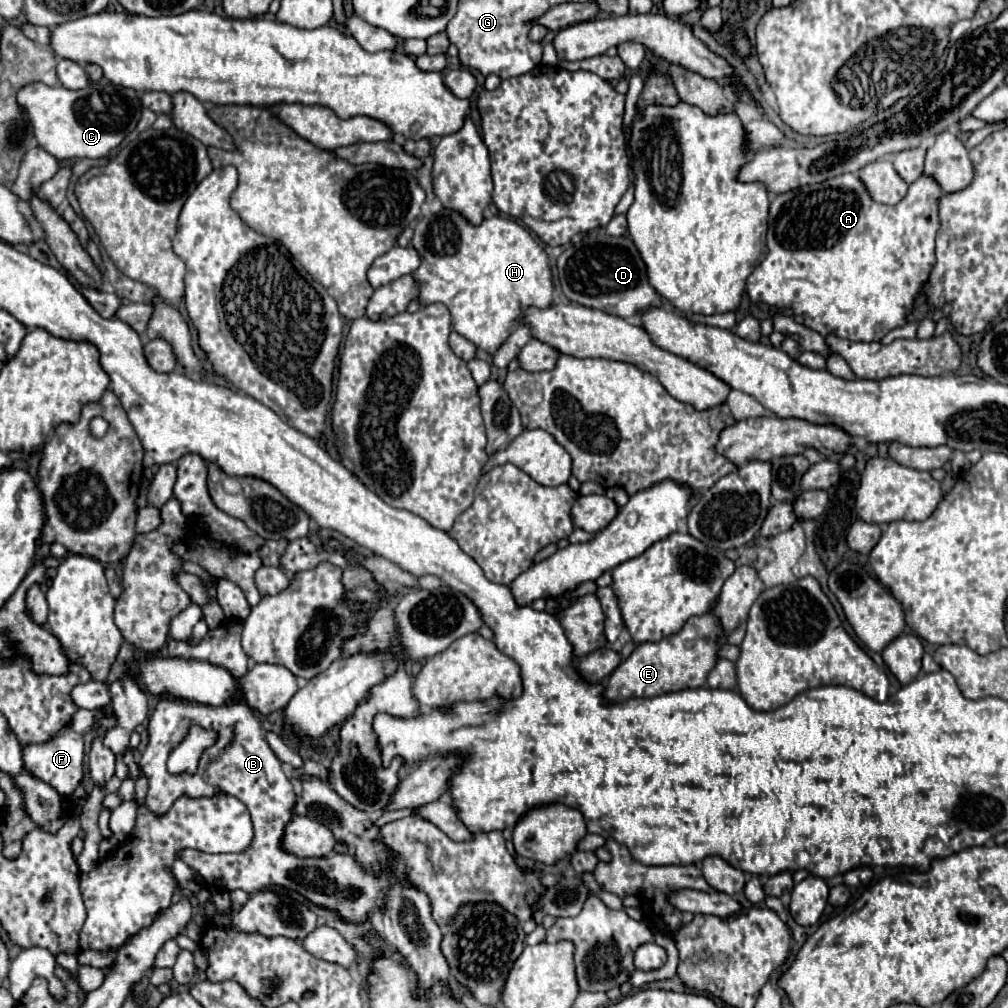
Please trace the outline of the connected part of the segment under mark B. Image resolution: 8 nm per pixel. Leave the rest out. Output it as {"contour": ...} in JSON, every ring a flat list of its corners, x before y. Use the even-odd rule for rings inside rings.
{"contour":[[162,697,154,711,152,711,152,725,148,723,148,745,146,751,142,753,142,769,150,781,150,789,146,795,146,807,158,815,162,815,164,811,168,811,168,807,180,797,180,795,192,795,192,797,200,797,200,795,214,795,216,791,224,791,236,799,240,799,246,809,252,815,252,823,254,823,254,839,252,845,244,851,244,853,220,853,220,855,208,855,208,853,200,853,200,851,182,851,180,859,184,863,188,863,200,877,204,877,206,883,222,887,222,889,244,889,246,893,252,893,256,889,266,889,268,885,280,885,286,889,294,889,300,895,304,895,306,899,310,899,316,905,334,909,340,913,342,919,352,921,352,923,360,923,370,915,370,907,376,907,376,899,384,899,384,887,388,887,386,877,376,877,376,875,364,875,364,871,360,871,360,863,356,863,356,859,352,859,352,855,340,855,334,853,332,857,316,857,316,859,300,859,296,855,290,855,286,851,280,849,280,839,284,833,284,827,288,823,288,819,292,819,292,807,296,803,296,793,294,787,290,783,290,779,284,775,284,771,280,769,280,759,272,753,272,749,268,747,266,739,264,739,264,731,258,723,258,719,254,717,254,711,246,705,246,701,242,697,236,697,224,705,204,705,204,703,196,703,196,701,188,701,188,699,176,699,176,697],[232,721,232,731,234,737,230,741,230,745,226,745,214,759,208,761,204,775,202,771,196,771,194,775,190,773,178,773,172,775,166,769,166,761,168,755,172,753,172,749,188,735,188,729,192,725,198,725,202,729,208,731,216,731,222,733,226,727,224,723]]}

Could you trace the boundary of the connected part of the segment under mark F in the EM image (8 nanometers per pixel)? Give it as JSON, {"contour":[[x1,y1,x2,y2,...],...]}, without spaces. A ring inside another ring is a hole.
{"contour":[[64,727,48,743,24,747,24,767,32,775,36,775,38,779,42,779,48,785,56,787,56,791,60,791,60,795,72,797,74,789,78,787,78,783,84,777,84,741,76,731,72,731,70,727]]}

